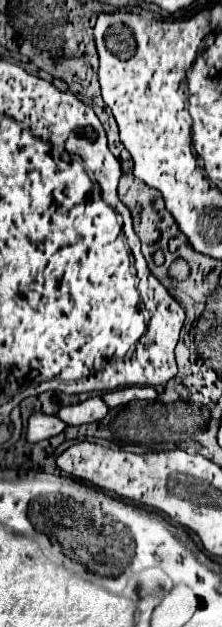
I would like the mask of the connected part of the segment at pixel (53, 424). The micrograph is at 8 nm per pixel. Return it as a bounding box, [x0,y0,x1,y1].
[26,413,66,443]

